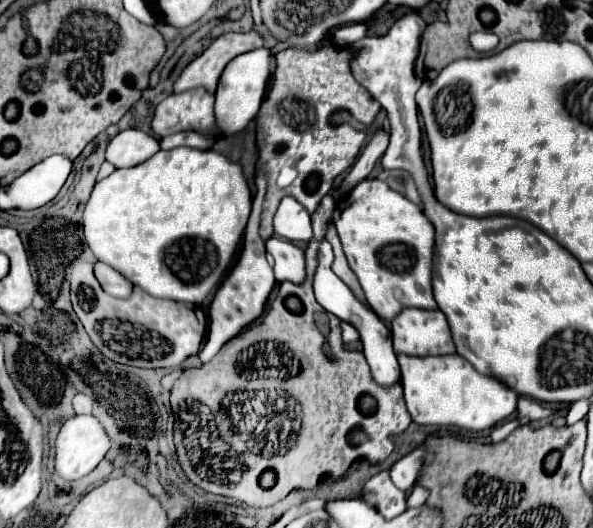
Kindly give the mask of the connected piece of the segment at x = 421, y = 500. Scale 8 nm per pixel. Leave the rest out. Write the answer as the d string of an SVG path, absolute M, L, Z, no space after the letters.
M415 486L410 496L407 498L407 508L415 508L423 505L426 502L429 493L429 490L426 488L422 486Z

